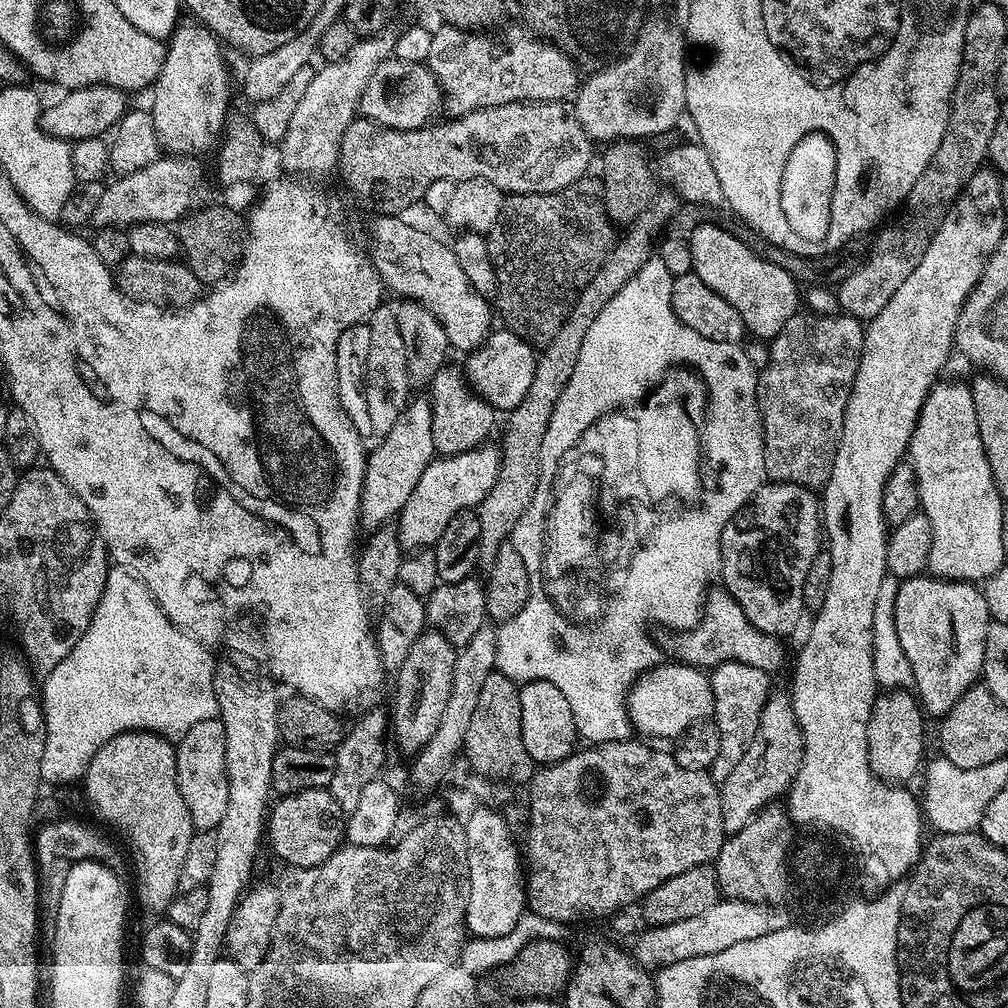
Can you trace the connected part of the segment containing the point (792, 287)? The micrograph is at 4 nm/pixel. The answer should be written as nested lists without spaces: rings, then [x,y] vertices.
[[[700,224],[690,235],[692,245],[692,271],[714,294],[726,298],[734,310],[738,310],[738,318],[742,318],[745,329],[756,338],[777,336],[790,322],[790,318],[798,311],[796,305],[797,281],[793,280],[782,266],[764,260],[757,252],[744,245],[743,239],[716,224]]]

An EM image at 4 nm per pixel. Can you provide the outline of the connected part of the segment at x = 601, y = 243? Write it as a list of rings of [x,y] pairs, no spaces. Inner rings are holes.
[[[585,174],[578,182],[574,182],[570,186],[566,186],[557,192],[547,192],[546,194],[515,194],[505,195],[504,204],[500,208],[498,218],[494,222],[494,226],[486,233],[488,242],[488,253],[492,259],[492,265],[496,271],[496,283],[498,285],[498,297],[500,296],[500,314],[498,316],[505,320],[507,331],[513,332],[515,336],[521,336],[527,344],[533,346],[543,346],[548,344],[554,338],[554,334],[558,334],[558,330],[564,324],[564,319],[568,317],[568,313],[572,311],[572,305],[576,303],[580,292],[590,282],[590,278],[594,278],[594,274],[602,266],[602,262],[606,262],[606,258],[610,254],[614,243],[614,225],[608,219],[608,211],[604,205],[604,181],[592,177],[592,174]]]

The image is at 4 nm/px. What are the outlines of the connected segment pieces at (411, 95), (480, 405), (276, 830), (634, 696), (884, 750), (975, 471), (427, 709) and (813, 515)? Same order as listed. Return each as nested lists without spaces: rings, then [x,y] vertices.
[[[391,58],[382,62],[370,78],[361,96],[359,111],[363,119],[372,120],[381,128],[394,130],[415,130],[423,128],[442,104],[442,93],[434,74],[424,64],[411,64],[403,58]]]
[[[445,366],[434,374],[430,385],[432,406],[432,437],[440,456],[457,456],[472,448],[481,447],[496,424],[497,409],[481,400],[469,387],[465,375],[456,368]]]
[[[315,788],[314,790],[302,790],[298,794],[281,796],[275,801],[277,804],[271,805],[270,811],[266,816],[266,840],[272,843],[272,848],[276,851],[276,856],[280,860],[285,860],[285,865],[293,868],[309,868],[318,866],[326,862],[336,853],[337,848],[341,847],[346,840],[346,813],[342,806],[331,794],[328,788]]]
[[[661,662],[633,683],[627,697],[628,719],[635,731],[648,736],[675,738],[691,724],[712,716],[712,681],[699,668],[679,662]]]
[[[881,691],[870,714],[868,761],[872,773],[885,782],[908,782],[904,780],[910,779],[916,771],[919,773],[926,760],[926,755],[924,756],[926,716],[921,709],[919,699],[911,691],[908,692]]]
[[[967,383],[933,384],[927,398],[924,399],[912,441],[908,443],[907,455],[910,457],[912,469],[916,472],[922,514],[930,518],[932,527],[928,572],[937,580],[959,582],[988,580],[1006,564],[1004,560],[1006,550],[1002,546],[1002,514],[1006,510],[1006,500],[1001,496],[998,486],[994,486],[994,478],[990,474],[990,462],[986,462],[986,454],[978,430],[972,389]]]
[[[425,630],[410,648],[406,662],[395,673],[396,705],[390,708],[390,728],[396,732],[400,748],[409,754],[421,752],[434,738],[438,722],[442,722],[442,713],[446,711],[446,701],[450,699],[450,686],[454,682],[454,666],[457,649],[441,632]]]
[[[765,483],[759,488],[742,514],[730,516],[727,529],[722,530],[720,539],[720,572],[723,587],[742,606],[746,618],[758,630],[768,636],[785,638],[800,624],[800,615],[806,609],[802,598],[802,582],[806,582],[806,573],[810,562],[822,550],[822,508],[818,496],[811,488],[802,484]]]

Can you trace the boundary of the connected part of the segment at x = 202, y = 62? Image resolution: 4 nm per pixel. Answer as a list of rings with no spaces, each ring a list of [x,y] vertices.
[[[187,22],[181,23],[177,27],[176,31],[172,33],[170,39],[166,44],[166,51],[164,53],[164,61],[160,67],[160,73],[156,79],[156,83],[151,85],[150,93],[152,92],[152,106],[150,106],[150,113],[153,118],[153,128],[156,131],[156,136],[159,140],[159,147],[166,150],[169,148],[169,153],[172,154],[192,154],[188,152],[208,152],[217,147],[221,143],[221,135],[226,127],[226,117],[228,112],[228,72],[224,66],[224,56],[220,53],[222,49],[221,41],[218,39],[215,32],[211,32],[208,28],[205,28],[203,24],[199,22]]]

